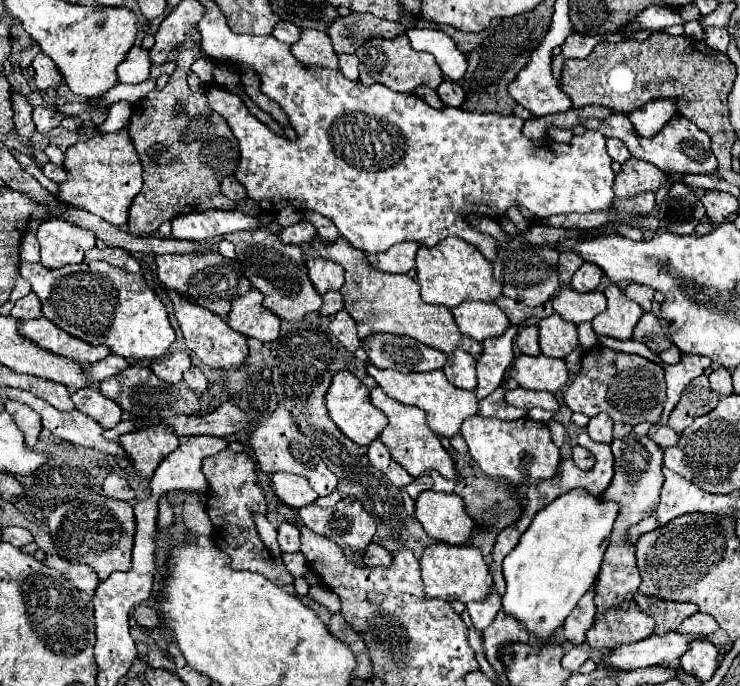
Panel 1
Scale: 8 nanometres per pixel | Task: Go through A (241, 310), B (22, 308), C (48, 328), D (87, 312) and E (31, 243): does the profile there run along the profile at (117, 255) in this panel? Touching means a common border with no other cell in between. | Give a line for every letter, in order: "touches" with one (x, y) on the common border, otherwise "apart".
A: apart
B: apart
C: apart
D: touches (113, 265)
E: apart

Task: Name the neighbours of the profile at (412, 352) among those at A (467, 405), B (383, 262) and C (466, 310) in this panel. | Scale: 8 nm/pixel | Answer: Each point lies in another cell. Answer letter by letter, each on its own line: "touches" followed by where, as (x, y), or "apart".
A: touches (402, 371)
B: apart
C: apart

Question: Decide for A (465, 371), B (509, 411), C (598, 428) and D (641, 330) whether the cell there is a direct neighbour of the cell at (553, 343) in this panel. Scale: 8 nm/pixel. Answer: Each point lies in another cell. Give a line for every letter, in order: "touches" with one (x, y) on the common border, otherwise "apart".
A: apart
B: apart
C: apart
D: apart

